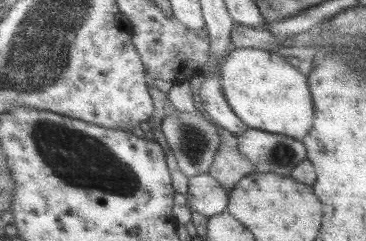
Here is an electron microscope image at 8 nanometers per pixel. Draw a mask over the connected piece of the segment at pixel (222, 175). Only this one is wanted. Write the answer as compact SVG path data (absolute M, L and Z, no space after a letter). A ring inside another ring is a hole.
M222 127L221 148L210 174L231 191L244 177L257 171L257 166L241 153L239 138Z

